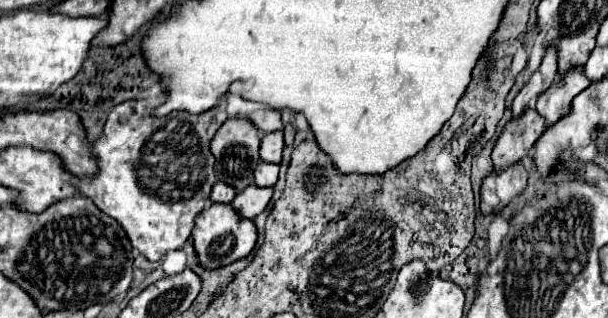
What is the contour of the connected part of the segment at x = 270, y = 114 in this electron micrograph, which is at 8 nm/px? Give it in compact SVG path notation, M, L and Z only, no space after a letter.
M261 107L249 115L249 119L263 131L263 133L273 133L277 129L283 129L281 121L281 111L271 109L271 107Z

